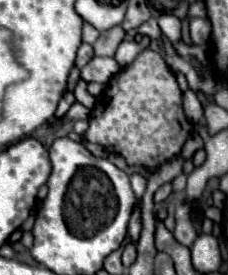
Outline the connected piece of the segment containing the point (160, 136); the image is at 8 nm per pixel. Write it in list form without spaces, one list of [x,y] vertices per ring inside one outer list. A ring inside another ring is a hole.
[[[144,49],[104,89],[104,95],[91,111],[85,139],[128,157],[130,165],[142,165],[148,171],[154,171],[182,151],[190,133],[192,123],[188,117],[184,119],[182,91],[172,69],[160,53]]]

